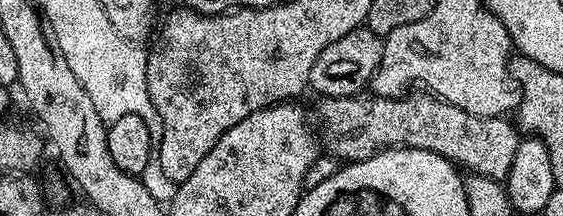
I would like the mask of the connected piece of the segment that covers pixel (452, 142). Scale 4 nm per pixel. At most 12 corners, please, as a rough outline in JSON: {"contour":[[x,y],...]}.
{"contour":[[430,92],[323,98],[326,153],[437,152],[503,180],[521,137]]}

